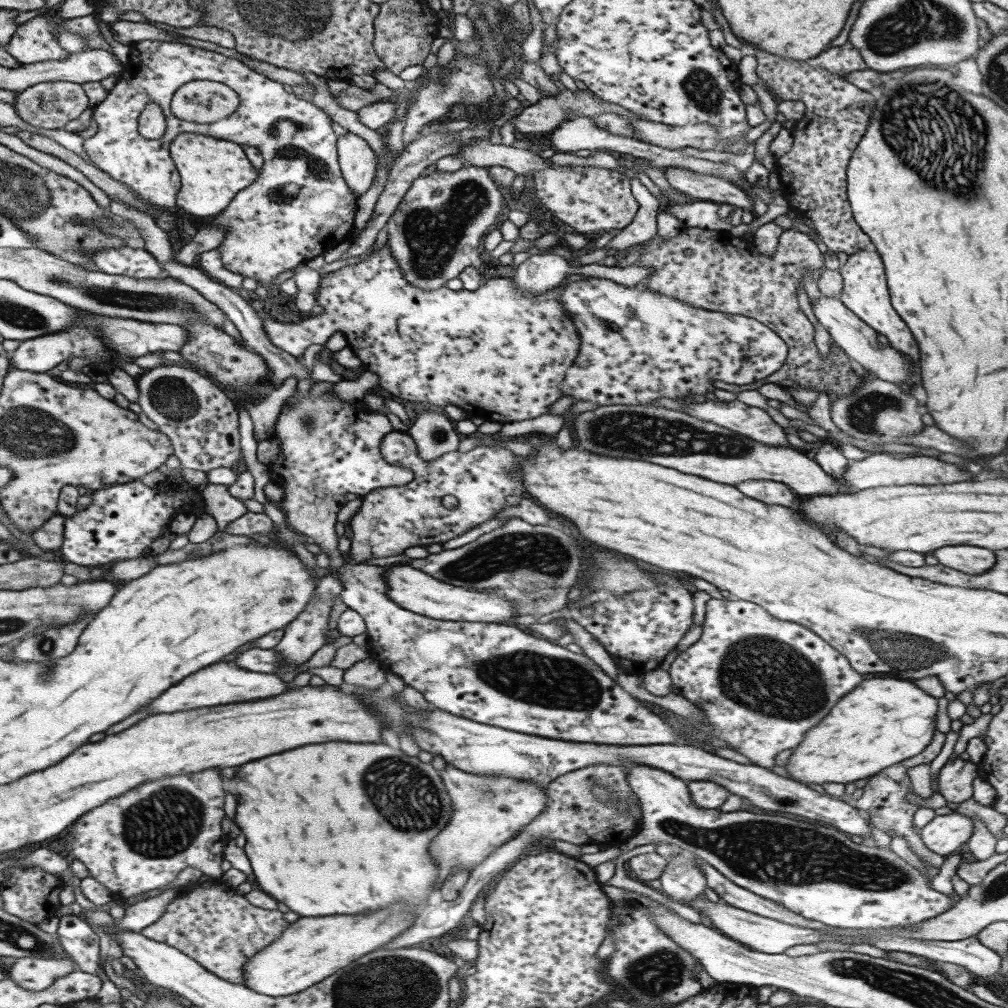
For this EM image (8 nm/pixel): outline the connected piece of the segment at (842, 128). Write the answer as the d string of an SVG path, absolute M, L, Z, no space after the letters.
M848 40L844 46L830 48L809 60L781 60L757 49L751 50L750 53L758 61L757 75L766 82L766 88L774 98L777 97L778 101L800 100L806 106L803 117L796 120L795 125L790 129L793 136L792 148L775 161L780 180L780 191L787 200L789 208L795 211L800 218L806 217L812 220L814 230L821 239L821 246L828 251L845 252L850 255L864 248L874 248L870 237L854 220L847 196L846 170L854 148L858 146L864 132L869 127L872 110L876 104L876 99L868 91L860 90L856 85L844 79L844 76L850 72L867 68L860 52L853 48Z

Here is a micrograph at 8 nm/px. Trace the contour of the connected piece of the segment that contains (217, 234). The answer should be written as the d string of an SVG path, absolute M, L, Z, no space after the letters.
M218 225L198 228L192 240L182 247L174 257L176 257L176 261L180 261L184 265L191 265L196 256L218 248L224 238L226 238L226 229L222 229Z

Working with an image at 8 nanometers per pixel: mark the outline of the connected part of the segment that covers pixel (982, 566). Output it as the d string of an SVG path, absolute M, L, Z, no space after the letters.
M943 546L932 554L944 566L972 574L972 576L992 570L992 564L996 562L993 550L986 550L979 546Z

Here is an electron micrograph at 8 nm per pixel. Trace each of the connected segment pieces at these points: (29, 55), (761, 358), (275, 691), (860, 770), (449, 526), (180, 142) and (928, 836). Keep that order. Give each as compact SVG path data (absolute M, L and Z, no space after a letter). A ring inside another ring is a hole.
M39 14L16 29L5 48L20 65L63 60L69 54L57 43L60 31L57 14Z
M588 277L588 279L580 281L570 281L562 295L560 295L560 304L564 308L564 312L568 312L568 316L572 318L574 326L580 336L580 351L574 359L572 367L568 367L568 374L564 377L564 383L560 383L562 397L571 398L574 403L584 401L596 403L599 406L607 405L651 405L659 398L691 398L692 396L710 396L714 393L714 382L722 380L728 384L744 385L751 382L766 378L774 374L783 366L786 357L789 354L789 346L774 332L769 326L758 322L756 319L747 316L728 314L720 311L706 310L696 308L690 303L674 299L660 292L654 291L646 280L640 281L636 286L628 287L618 284L612 280L599 277Z
M235 661L212 664L200 672L194 672L188 676L188 680L182 680L180 684L168 688L156 702L152 702L148 708L158 712L178 712L178 710L192 710L200 706L216 706L216 704L228 704L228 702L246 702L246 700L262 700L272 698L294 687L292 683L282 681L276 674L262 674L238 669Z
M872 678L856 686L854 692L840 697L828 718L820 720L816 728L804 734L804 740L792 752L786 762L786 772L790 778L804 784L848 784L861 778L869 778L889 766L912 758L928 747L936 729L938 698L932 698L916 686L915 681L894 680L894 678Z
M400 431L390 432L387 436L384 436L384 439L381 440L380 443L380 455L383 457L384 461L387 461L389 464L393 466L401 466L401 468L406 468L413 473L412 479L408 484L404 484L404 486L390 486L386 488L376 488L373 491L370 491L368 494L365 494L361 499L362 504L356 514L351 518L350 528L352 529L351 534L349 535L351 539L351 548L349 552L346 554L347 562L349 564L364 564L367 562L369 558L384 558L384 556L396 556L397 554L403 554L406 548L412 548L412 546L428 546L428 544L444 544L457 536L461 536L468 531L476 528L476 526L482 524L482 522L486 522L486 520L490 520L500 512L500 510L504 510L506 506L510 506L510 503L506 501L506 496L520 496L522 494L522 484L520 484L520 462L518 462L518 458L510 452L510 450L506 450L506 448L496 448L496 446L478 446L478 448L474 448L474 450L470 450L469 452L459 452L458 450L454 450L454 452L448 452L443 456L438 456L435 460L431 462L427 462L420 457L419 451L417 449L416 443L409 436L408 433L401 433ZM443 496L454 496L457 498L458 505L455 508L446 508L442 505L442 497Z
M184 132L172 140L169 153L181 180L181 188L175 199L178 213L214 216L222 212L242 188L250 187L260 175L260 170L248 160L242 145L229 140Z
M952 811L946 815L936 815L921 829L922 842L933 853L948 856L968 842L974 832L974 822L970 817Z

